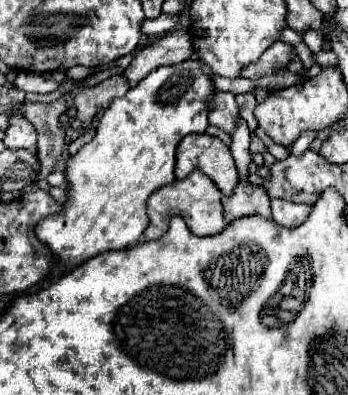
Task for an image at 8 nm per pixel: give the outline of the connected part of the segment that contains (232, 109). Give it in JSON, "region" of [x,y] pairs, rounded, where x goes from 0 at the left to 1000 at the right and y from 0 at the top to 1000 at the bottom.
{"region":[[[624,230],[618,246],[606,246],[601,271],[606,271],[601,311],[647,327],[652,337],[664,337],[675,327],[675,306],[681,306],[675,235],[664,235],[664,230]]]}

